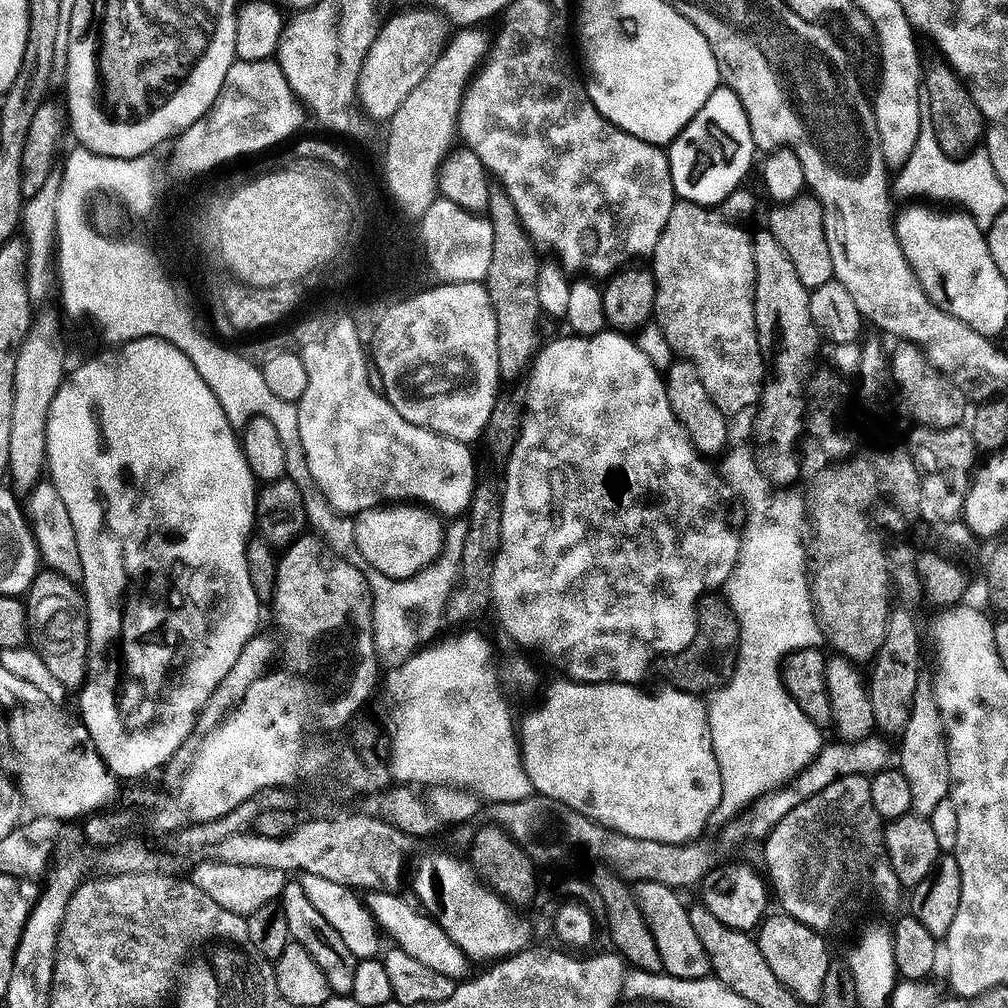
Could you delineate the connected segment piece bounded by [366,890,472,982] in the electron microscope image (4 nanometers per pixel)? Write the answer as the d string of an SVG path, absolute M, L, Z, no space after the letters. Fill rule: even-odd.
M374 890L367 895L366 905L381 931L387 937L389 935L394 940L392 942L397 947L400 947L404 953L410 955L412 958L416 958L418 962L429 967L430 970L435 970L438 974L443 974L446 978L457 982L466 980L471 973L469 970L472 964L461 948L442 930L440 924L433 917L422 913L415 905L413 907L410 906L406 901L396 895L398 894L386 890Z

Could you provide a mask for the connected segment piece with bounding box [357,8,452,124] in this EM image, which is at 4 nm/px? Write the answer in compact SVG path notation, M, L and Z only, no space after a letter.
M433 9L410 10L383 23L370 54L363 64L357 101L361 111L371 120L390 122L403 102L429 76L438 58L447 48L452 34L449 21Z

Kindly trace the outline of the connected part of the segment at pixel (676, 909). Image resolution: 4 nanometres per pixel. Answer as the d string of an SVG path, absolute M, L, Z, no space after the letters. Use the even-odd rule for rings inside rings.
M642 882L635 885L634 891L642 918L646 918L646 926L650 926L654 942L658 942L658 954L662 954L664 972L683 980L709 979L712 976L710 954L706 954L698 933L690 923L689 905L680 901L681 893L670 886L662 886L662 882Z

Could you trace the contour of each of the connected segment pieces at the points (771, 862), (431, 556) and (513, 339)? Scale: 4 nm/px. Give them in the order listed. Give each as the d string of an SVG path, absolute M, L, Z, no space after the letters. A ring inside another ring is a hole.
M851 776L826 786L822 794L814 794L814 798L802 802L798 810L790 810L790 814L786 814L780 825L766 837L766 876L775 903L776 900L780 903L779 911L802 922L802 926L810 926L810 930L815 932L844 932L871 908L894 907L902 895L898 874L894 874L894 866L890 866L890 858L886 854L886 821L874 808L871 784L869 777Z
M401 502L395 506L371 508L355 517L356 541L362 558L374 566L386 578L409 580L419 572L425 572L431 564L436 563L444 554L446 524L431 508L413 506Z
M499 186L489 187L487 215L490 217L494 230L494 258L486 281L486 287L490 294L490 302L494 306L494 314L498 322L498 362L501 381L508 384L518 378L523 379L531 369L541 347L542 339L536 331L540 328L542 313L538 302L538 278L542 260L539 260L538 249L528 237L528 231L522 226L518 210L514 210L514 202L510 202L510 194Z

